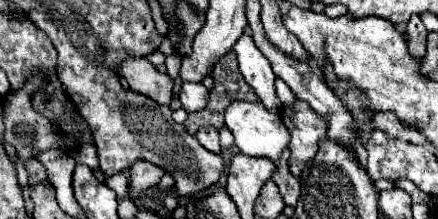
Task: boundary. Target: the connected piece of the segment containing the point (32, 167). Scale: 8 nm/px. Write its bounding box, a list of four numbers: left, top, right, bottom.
[26,161,48,187]

